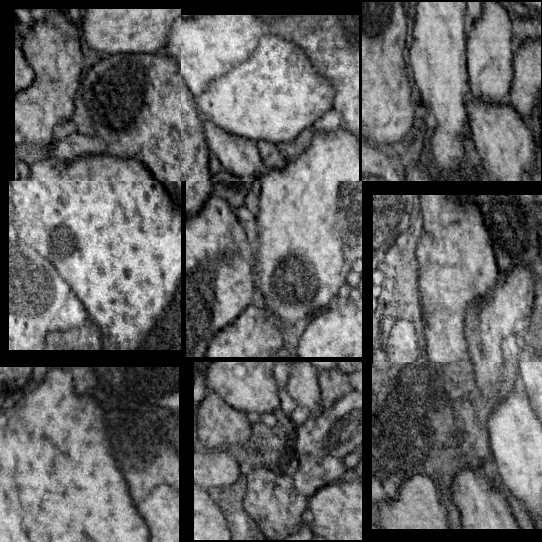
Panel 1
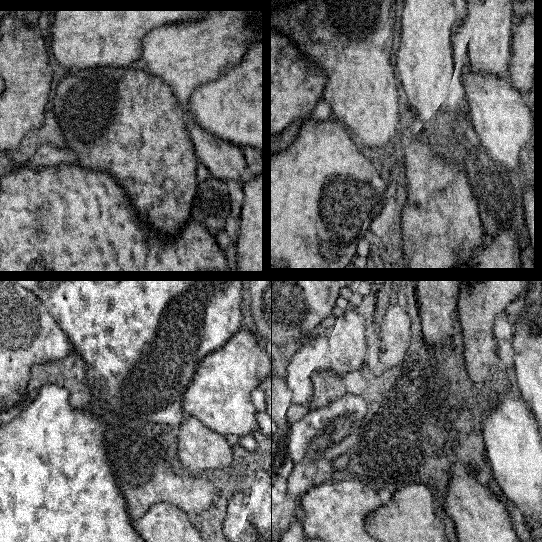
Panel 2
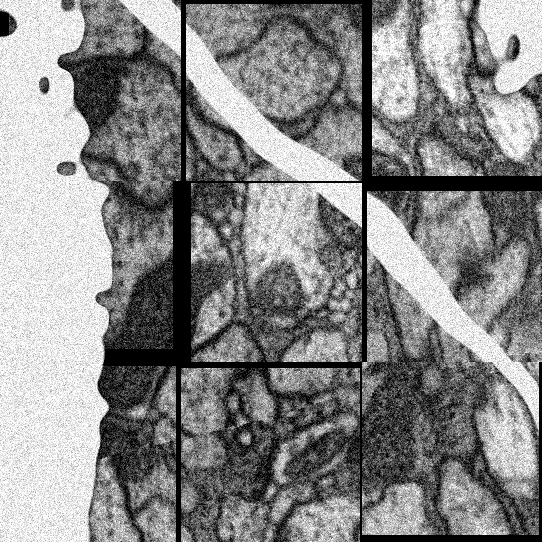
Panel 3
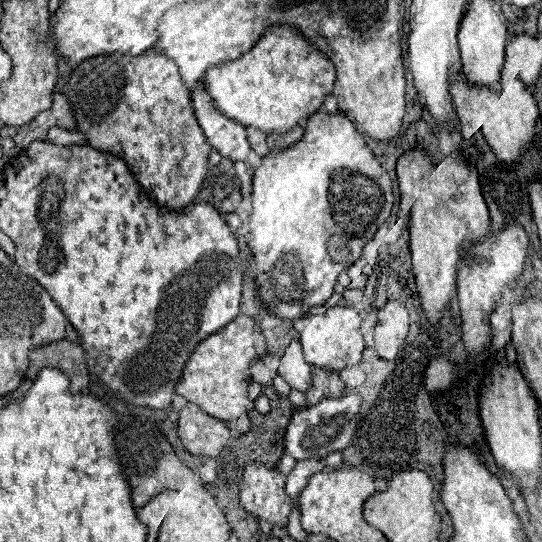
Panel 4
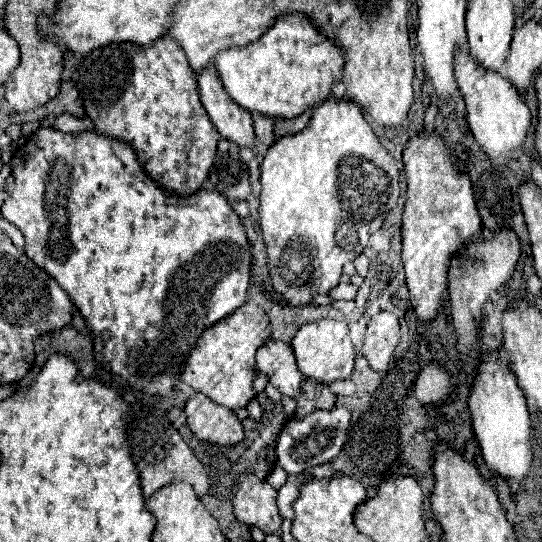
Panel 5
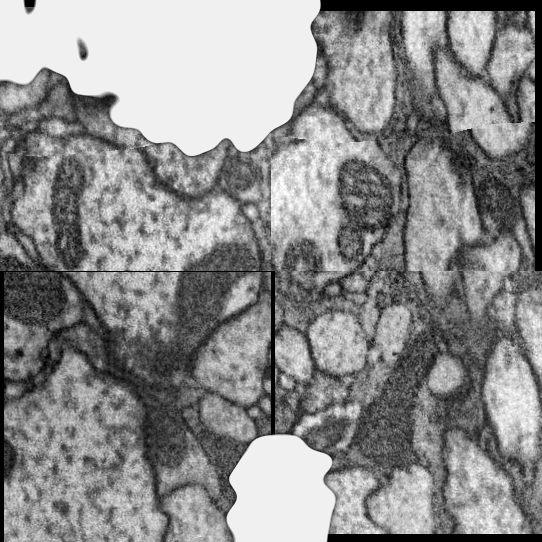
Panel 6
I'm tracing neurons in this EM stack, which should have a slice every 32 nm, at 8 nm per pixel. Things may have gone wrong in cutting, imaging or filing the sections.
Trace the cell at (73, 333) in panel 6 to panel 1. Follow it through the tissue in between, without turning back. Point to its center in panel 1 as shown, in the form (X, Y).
(87, 341)

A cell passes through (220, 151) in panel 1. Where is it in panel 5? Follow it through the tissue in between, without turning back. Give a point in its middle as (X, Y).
(232, 121)

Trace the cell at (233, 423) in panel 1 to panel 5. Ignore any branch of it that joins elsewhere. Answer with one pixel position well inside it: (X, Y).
(212, 424)

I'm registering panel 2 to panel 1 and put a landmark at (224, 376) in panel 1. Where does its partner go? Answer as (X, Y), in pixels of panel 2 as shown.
(204, 401)

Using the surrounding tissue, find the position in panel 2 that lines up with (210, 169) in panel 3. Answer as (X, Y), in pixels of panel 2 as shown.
(213, 175)

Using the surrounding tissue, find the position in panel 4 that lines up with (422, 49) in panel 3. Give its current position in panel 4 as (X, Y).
(410, 65)

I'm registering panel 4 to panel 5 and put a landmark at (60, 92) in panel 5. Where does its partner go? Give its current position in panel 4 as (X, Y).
(52, 102)

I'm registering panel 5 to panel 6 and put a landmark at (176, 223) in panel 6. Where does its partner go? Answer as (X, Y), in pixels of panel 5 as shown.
(166, 217)

